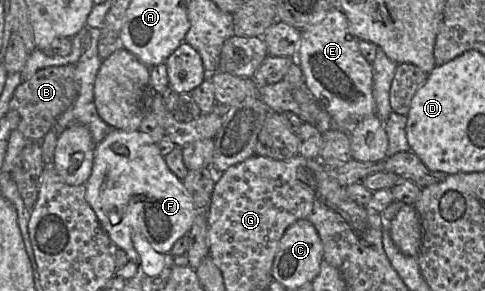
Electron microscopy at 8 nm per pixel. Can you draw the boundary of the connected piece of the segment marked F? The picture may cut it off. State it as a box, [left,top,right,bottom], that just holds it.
[86,131,200,275]

